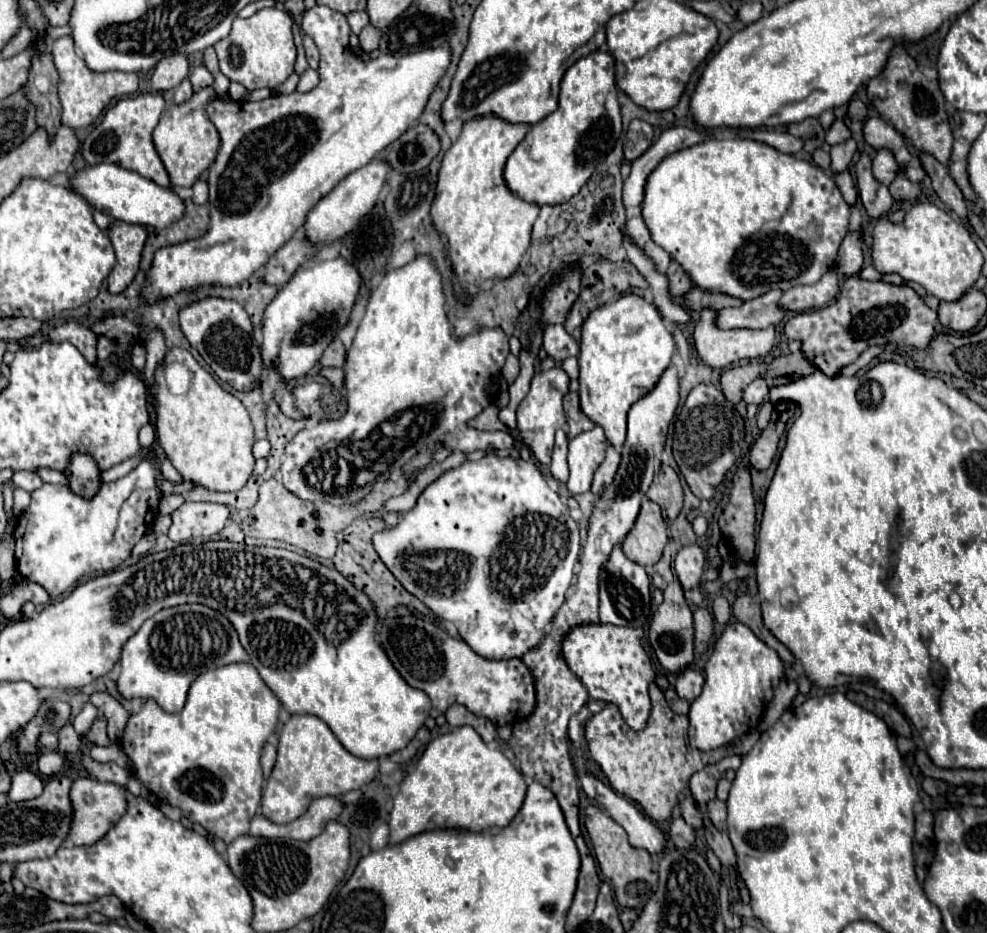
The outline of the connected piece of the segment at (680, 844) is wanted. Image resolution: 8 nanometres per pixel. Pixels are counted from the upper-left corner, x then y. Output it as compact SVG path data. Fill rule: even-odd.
M681 816L673 818L669 838L677 848L691 848L691 846L695 848L695 830L691 826L687 826Z

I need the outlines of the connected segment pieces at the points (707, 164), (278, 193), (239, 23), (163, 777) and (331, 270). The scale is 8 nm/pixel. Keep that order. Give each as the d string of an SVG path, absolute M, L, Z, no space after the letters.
M727 138L727 140L707 140L701 144L695 144L691 148L679 150L671 156L667 156L647 178L647 186L645 186L645 200L643 200L643 220L653 236L653 240L665 248L673 260L677 260L693 278L693 282L709 292L723 292L741 300L751 300L751 298L759 298L769 290L781 288L783 292L799 286L799 284L815 284L825 272L833 270L835 266L835 258L837 258L837 250L847 234L847 226L849 226L849 206L845 204L837 184L833 178L829 178L819 166L807 162L807 160L799 160L791 154L783 154L775 148L771 148L769 144L757 142L757 140L749 140L749 138Z
M313 6L311 10L303 12L301 18L301 30L305 34L309 34L317 48L319 48L319 84L309 90L309 92L291 92L291 94L277 94L277 96L269 96L261 102L225 102L221 98L215 98L207 104L207 116L209 120L215 124L215 128L219 130L221 136L221 148L217 154L215 164L209 168L209 176L207 176L207 184L209 184L209 200L211 200L211 222L209 222L209 230L205 236L201 236L199 240L189 240L177 246L167 246L157 250L155 260L153 260L153 268L147 276L147 288L143 288L143 298L145 300L159 300L159 296L173 296L175 292L183 290L183 288L195 288L199 284L221 284L221 286L239 286L241 282L245 282L249 276L253 276L287 240L291 240L291 236L295 234L295 230L299 226L305 224L307 212L323 198L327 196L345 176L349 176L351 172L359 170L361 166L369 164L371 160L377 158L379 152L383 152L391 142L395 142L403 132L407 132L409 126L413 126L417 122L417 118L423 114L431 92L437 88L441 76L447 72L449 64L451 64L451 46L439 46L439 48L427 48L423 52L415 52L415 54L407 54L407 56L391 56L391 54L381 54L377 60L361 60L357 58L351 48L349 48L349 24L347 18L327 6Z
M263 8L251 18L235 18L227 38L215 44L219 70L233 82L243 84L247 90L277 88L283 84L295 66L295 44L291 32L291 16L279 8Z
M235 662L235 664L227 664L227 666L221 666L221 668L215 668L215 670L207 670L205 674L197 676L197 680L191 684L189 688L189 694L187 694L187 704L185 708L179 712L179 714L165 714L165 710L159 708L159 704L155 700L145 700L143 702L143 708L139 714L133 714L127 722L127 728L125 728L125 736L121 740L121 748L125 750L125 754L133 760L137 772L135 776L147 786L147 790L151 794L155 794L161 802L167 802L171 806L177 806L181 808L183 816L187 816L191 822L199 822L205 830L209 830L211 834L215 834L217 838L221 838L225 844L231 844L235 838L243 836L249 832L249 822L251 818L255 816L257 808L259 808L259 802L261 802L261 790L263 790L263 774L261 774L261 764L259 764L259 758L261 758L261 750L267 742L267 738L275 732L275 726L279 722L279 708L281 708L281 702L277 700L277 696L267 688L267 684L261 680L259 672L255 670L253 664L249 662Z
M337 256L335 260L319 260L315 266L297 270L265 310L261 344L265 364L277 362L285 380L297 380L307 374L319 364L323 348L331 344L337 330L349 322L359 286L359 270L343 256Z

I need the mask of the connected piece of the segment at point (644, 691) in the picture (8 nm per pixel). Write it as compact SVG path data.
M611 624L575 626L563 640L563 656L569 668L587 686L591 698L611 702L619 708L625 722L633 730L643 730L649 714L649 684L655 682L651 660L641 646L641 628L621 628Z

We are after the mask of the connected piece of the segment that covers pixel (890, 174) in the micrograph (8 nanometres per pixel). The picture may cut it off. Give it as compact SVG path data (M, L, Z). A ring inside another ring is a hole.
M881 148L873 158L873 176L877 180L895 180L897 172L899 172L899 164L895 162L893 154Z

